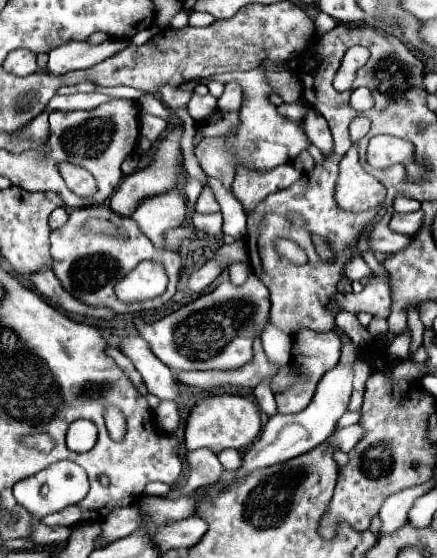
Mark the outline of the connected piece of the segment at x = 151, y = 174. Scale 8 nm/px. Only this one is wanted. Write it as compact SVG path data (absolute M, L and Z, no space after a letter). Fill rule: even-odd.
M175 127L169 131L169 135L159 143L157 147L157 153L155 153L155 161L145 167L145 169L139 169L135 171L133 175L127 175L121 185L117 187L117 191L113 193L109 205L115 213L119 215L131 215L133 209L137 207L137 203L149 195L157 195L157 193L165 193L165 191L171 191L173 187L177 187L179 179L185 175L185 169L183 169L183 157L181 157L181 133L183 133L183 127Z

